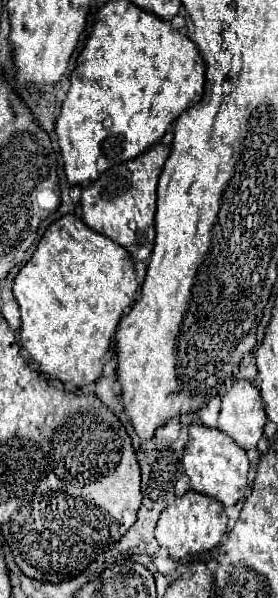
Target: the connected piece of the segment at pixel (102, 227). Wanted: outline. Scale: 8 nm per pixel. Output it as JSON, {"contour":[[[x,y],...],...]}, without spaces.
{"contour":[[[157,143],[135,159],[107,169],[97,181],[83,187],[81,209],[83,221],[93,231],[107,235],[115,243],[123,245],[135,261],[145,261],[155,243],[155,191],[163,161],[169,157],[169,147]]]}

